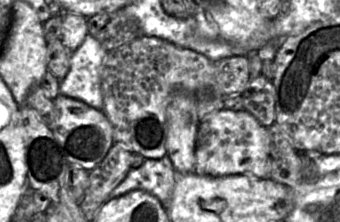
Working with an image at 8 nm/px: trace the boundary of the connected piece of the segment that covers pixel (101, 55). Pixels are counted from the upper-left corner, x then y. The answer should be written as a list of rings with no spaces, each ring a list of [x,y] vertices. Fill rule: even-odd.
[[[89,34],[72,53],[70,68],[59,83],[59,94],[104,112],[101,68],[107,53]]]

